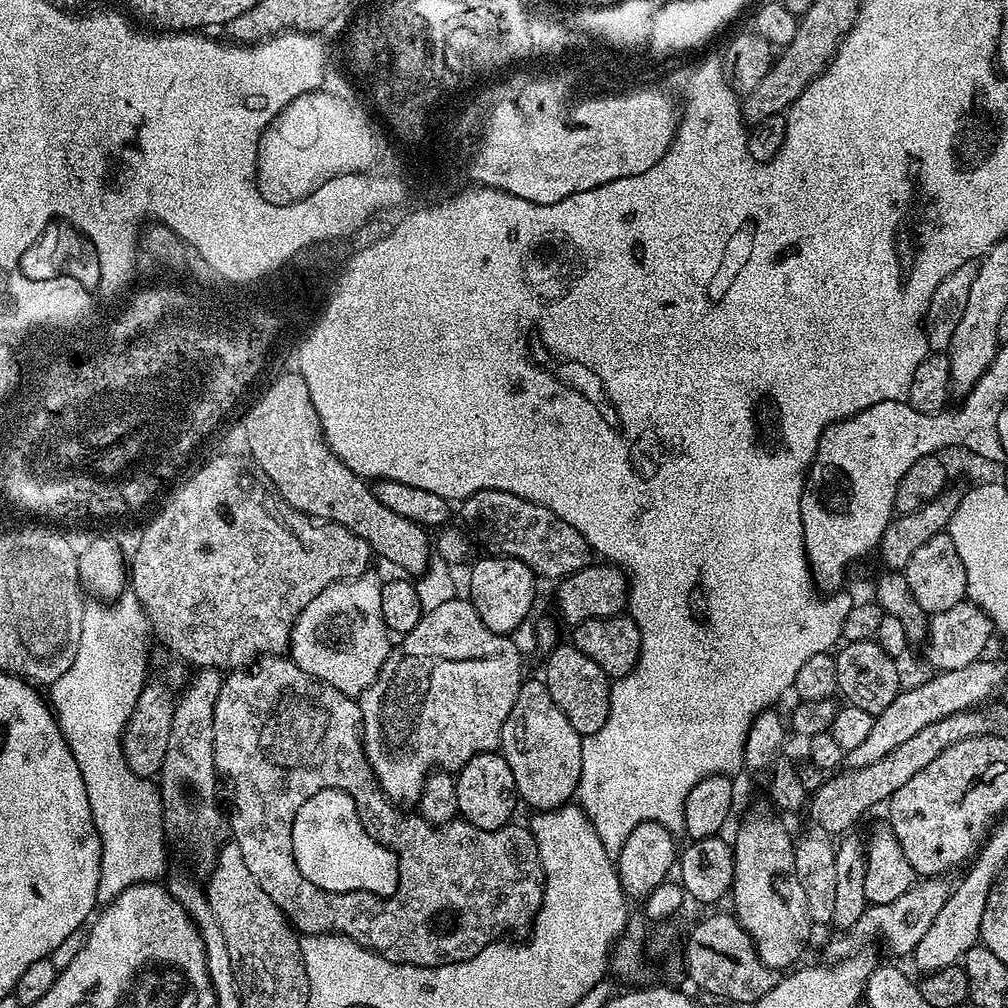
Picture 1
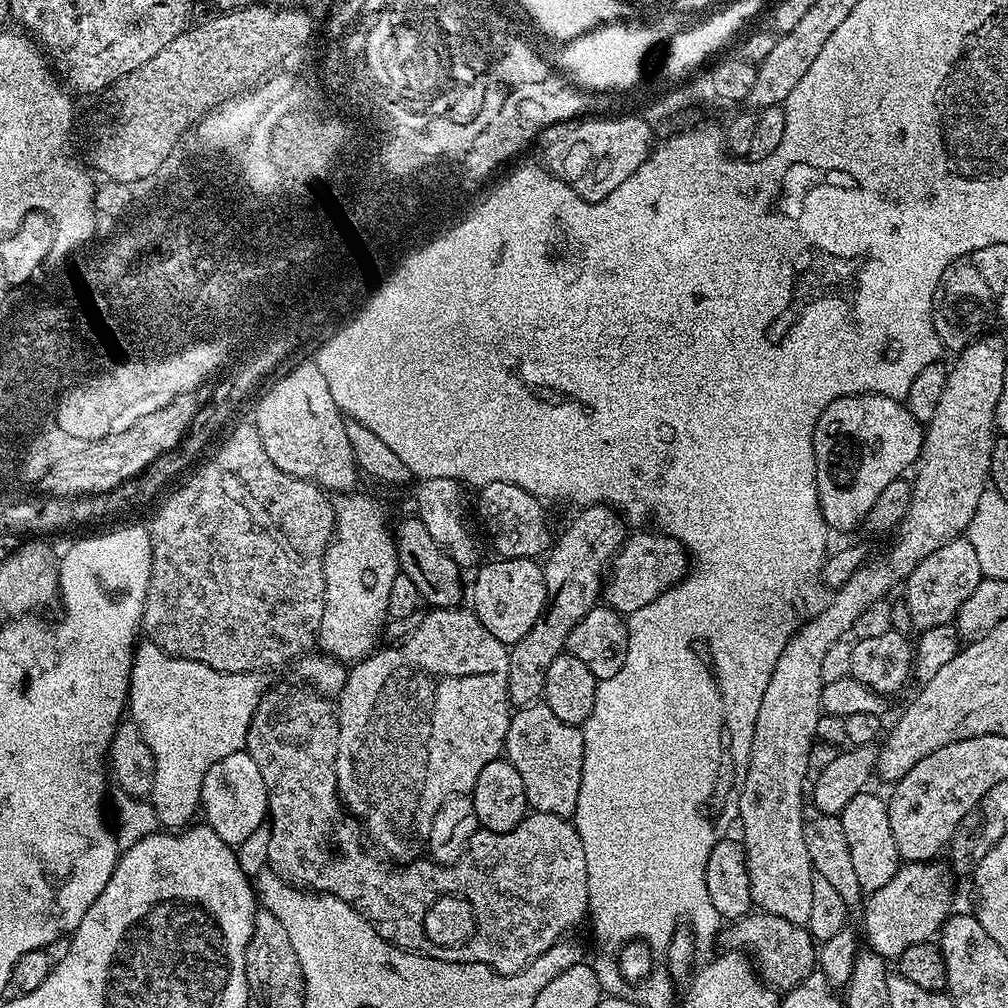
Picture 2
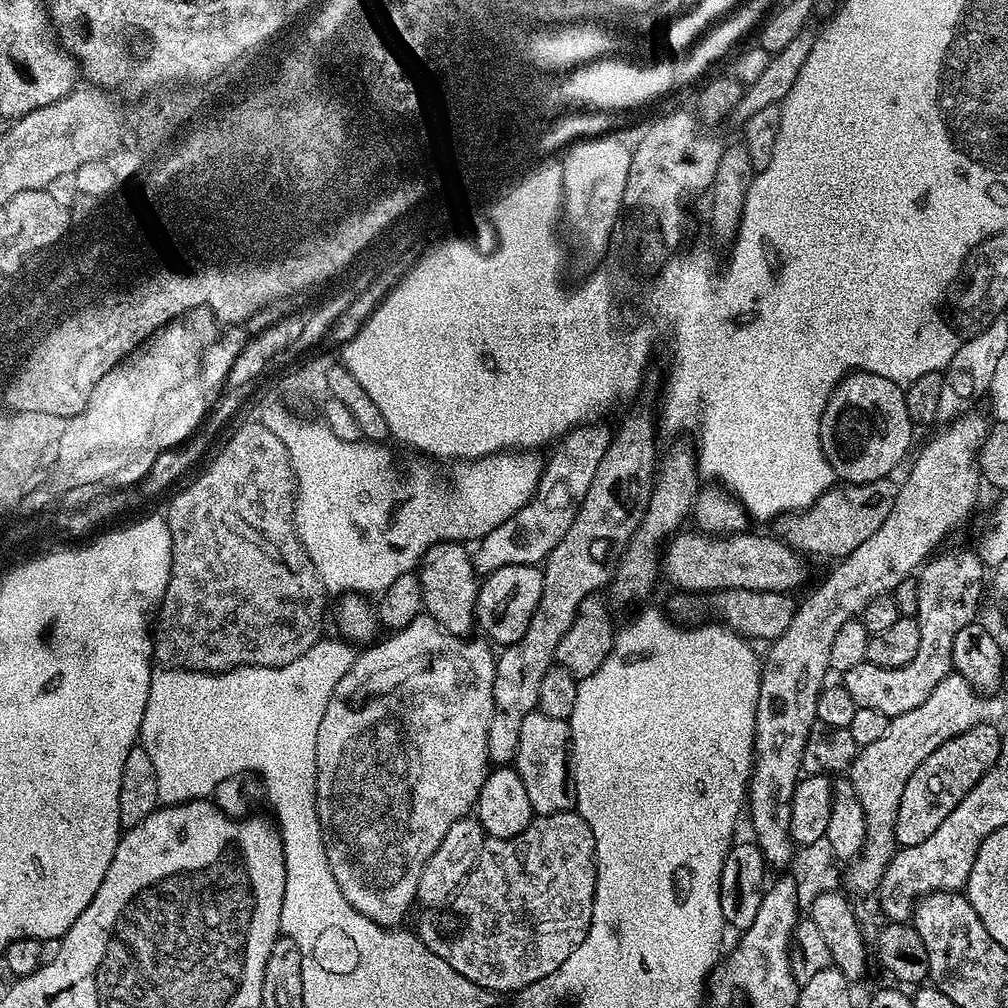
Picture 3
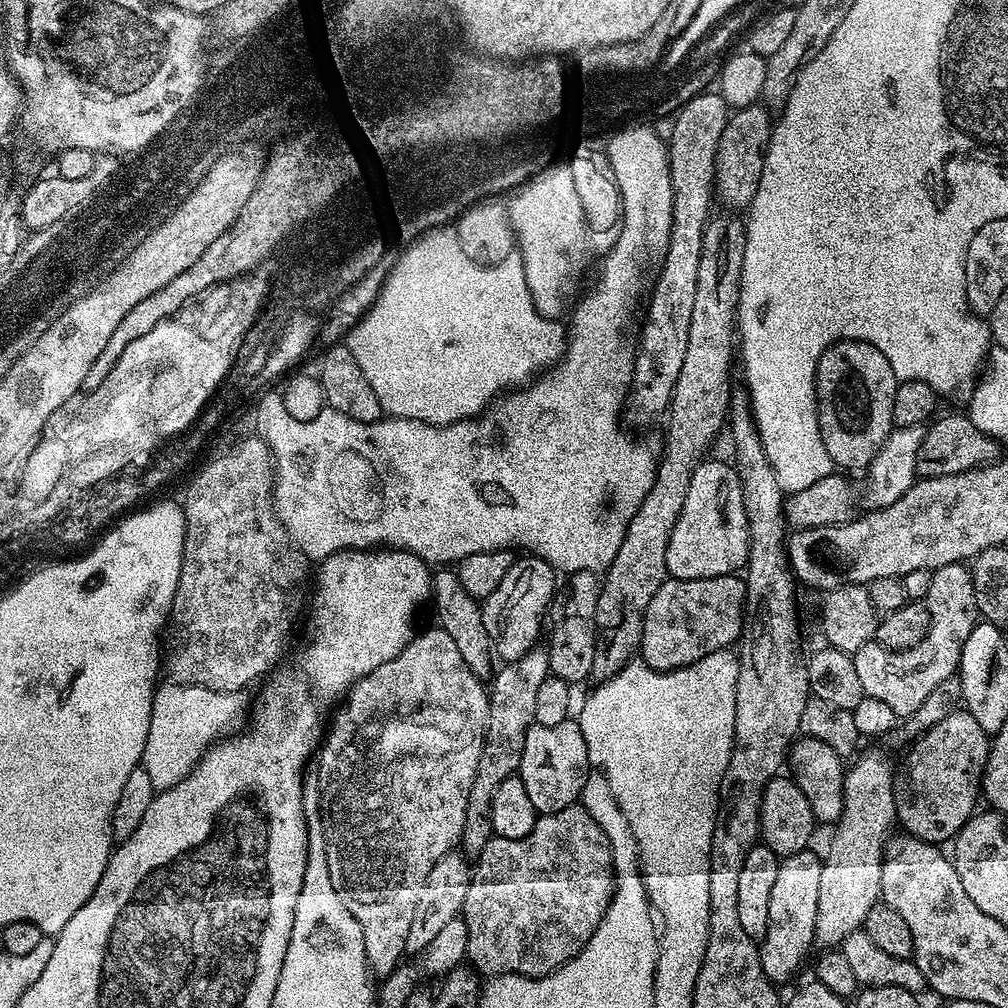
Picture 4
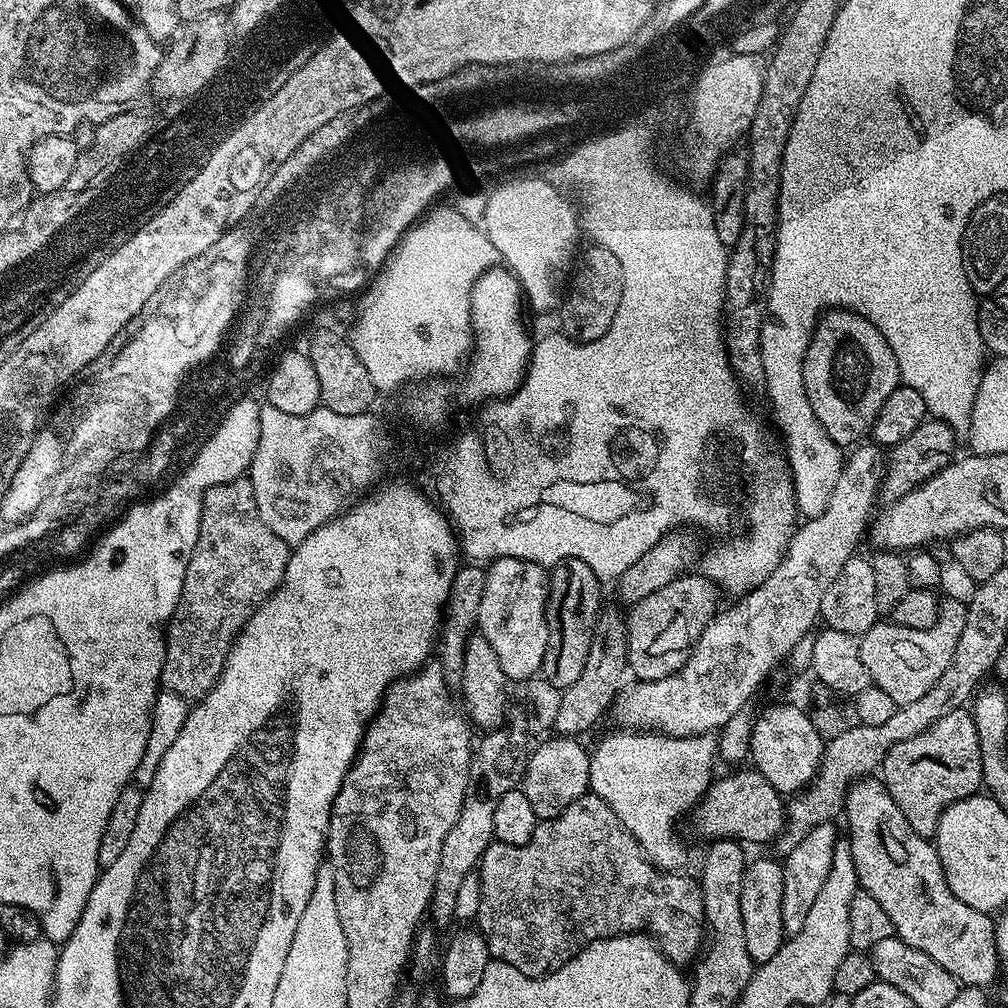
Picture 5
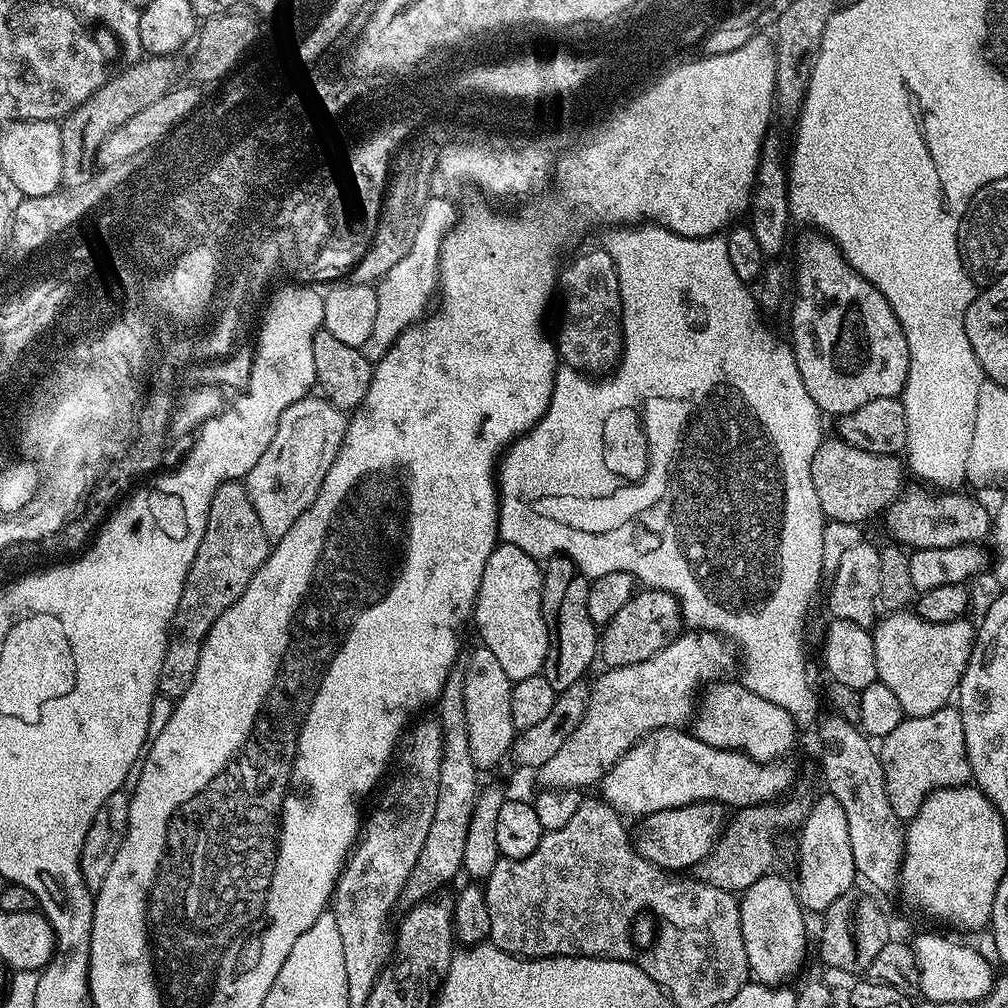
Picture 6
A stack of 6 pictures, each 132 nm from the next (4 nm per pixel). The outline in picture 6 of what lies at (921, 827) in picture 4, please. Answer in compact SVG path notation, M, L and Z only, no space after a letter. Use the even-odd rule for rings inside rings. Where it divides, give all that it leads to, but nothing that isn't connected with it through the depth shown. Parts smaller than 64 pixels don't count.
M945 706L934 714L922 718L907 717L890 734L882 737L878 744L882 774L886 778L886 794L890 798L890 806L894 806L894 814L905 822L912 820L926 802L926 798L937 788L962 788L971 781L972 771L966 758L966 734L962 734L962 718L959 707Z

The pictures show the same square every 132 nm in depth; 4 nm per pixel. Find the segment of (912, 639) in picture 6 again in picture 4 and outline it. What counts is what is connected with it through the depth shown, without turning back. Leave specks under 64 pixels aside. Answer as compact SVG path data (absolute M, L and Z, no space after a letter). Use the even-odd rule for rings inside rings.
M963 563L942 566L932 572L926 603L930 610L930 630L918 646L891 652L873 642L862 646L852 656L854 671L858 674L858 682L862 682L864 695L886 702L898 718L914 714L914 710L918 710L918 706L922 706L922 702L926 702L926 698L930 698L942 682L957 675L962 646L966 638L970 638L970 630L974 630L978 623L972 574Z

